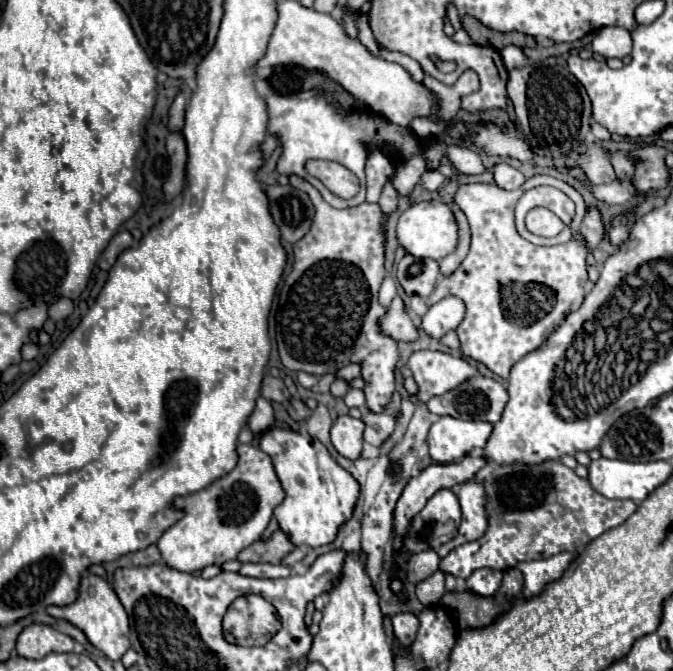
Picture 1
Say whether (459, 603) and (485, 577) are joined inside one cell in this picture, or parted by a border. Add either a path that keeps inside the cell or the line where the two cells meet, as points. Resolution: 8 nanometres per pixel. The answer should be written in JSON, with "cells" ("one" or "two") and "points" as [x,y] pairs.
{"cells":"two","points":[[466,591],[474,593],[476,596],[481,596],[482,598],[493,597],[495,593],[498,591],[498,588],[501,586],[503,580],[503,571]]}

